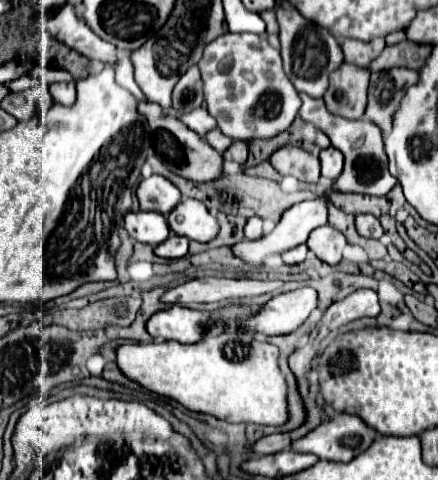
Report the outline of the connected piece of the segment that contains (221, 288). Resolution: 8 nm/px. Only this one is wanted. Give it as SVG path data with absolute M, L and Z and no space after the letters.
M193 278L185 284L169 288L159 298L163 304L191 304L191 302L221 302L229 298L251 298L265 292L279 290L279 280L251 280L251 278Z

